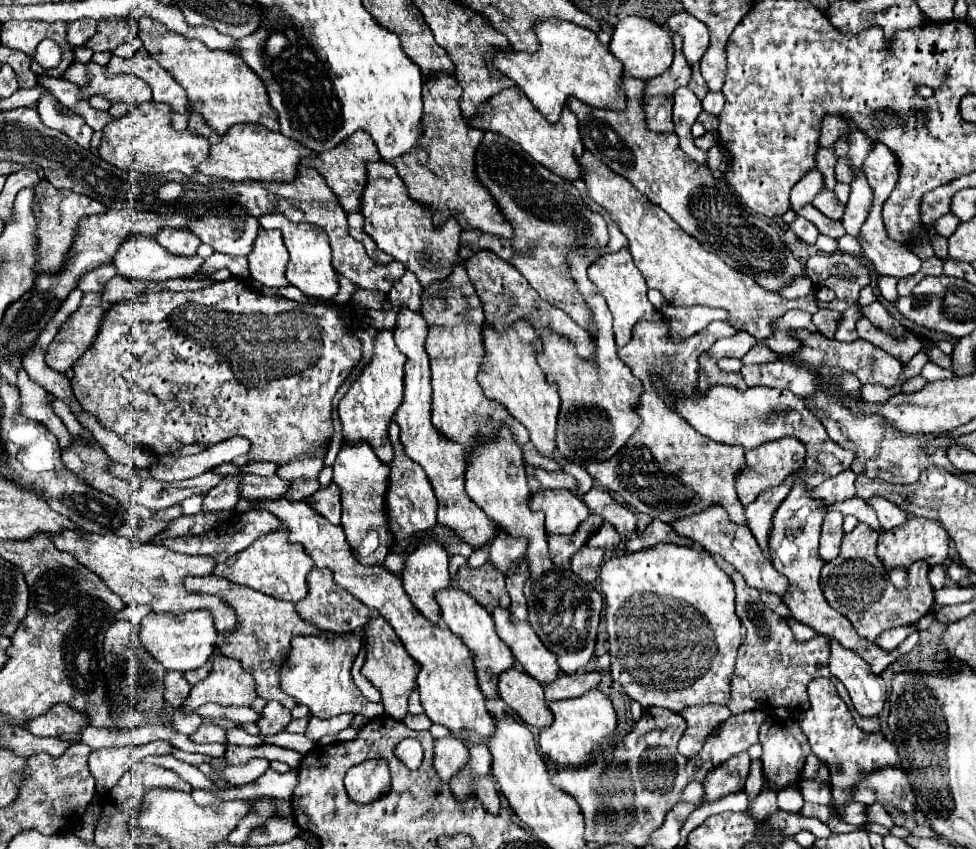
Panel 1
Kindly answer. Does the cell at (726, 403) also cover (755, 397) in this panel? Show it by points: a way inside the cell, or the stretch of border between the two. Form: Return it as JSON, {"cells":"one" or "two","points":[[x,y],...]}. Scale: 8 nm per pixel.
{"cells":"one","points":[[741,401]]}

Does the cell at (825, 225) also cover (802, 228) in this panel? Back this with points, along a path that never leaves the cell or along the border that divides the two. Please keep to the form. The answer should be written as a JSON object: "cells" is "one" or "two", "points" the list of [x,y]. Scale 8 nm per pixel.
{"cells":"two","points":[[815,227],[817,227],[820,234]]}

